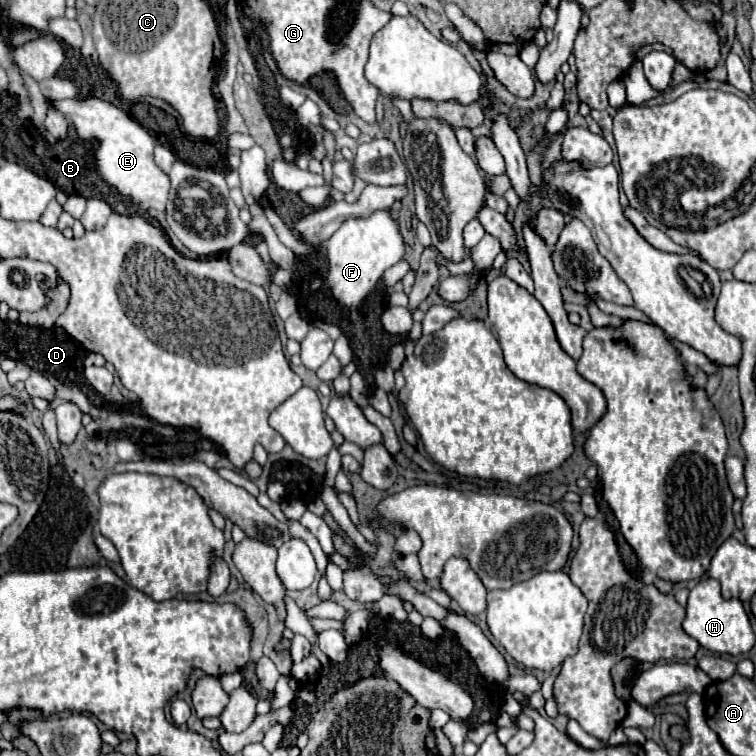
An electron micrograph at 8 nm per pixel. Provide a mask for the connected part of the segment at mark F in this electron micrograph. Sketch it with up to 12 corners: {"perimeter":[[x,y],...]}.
{"perimeter":[[388,211],[326,241],[332,297],[356,309],[404,255]]}

